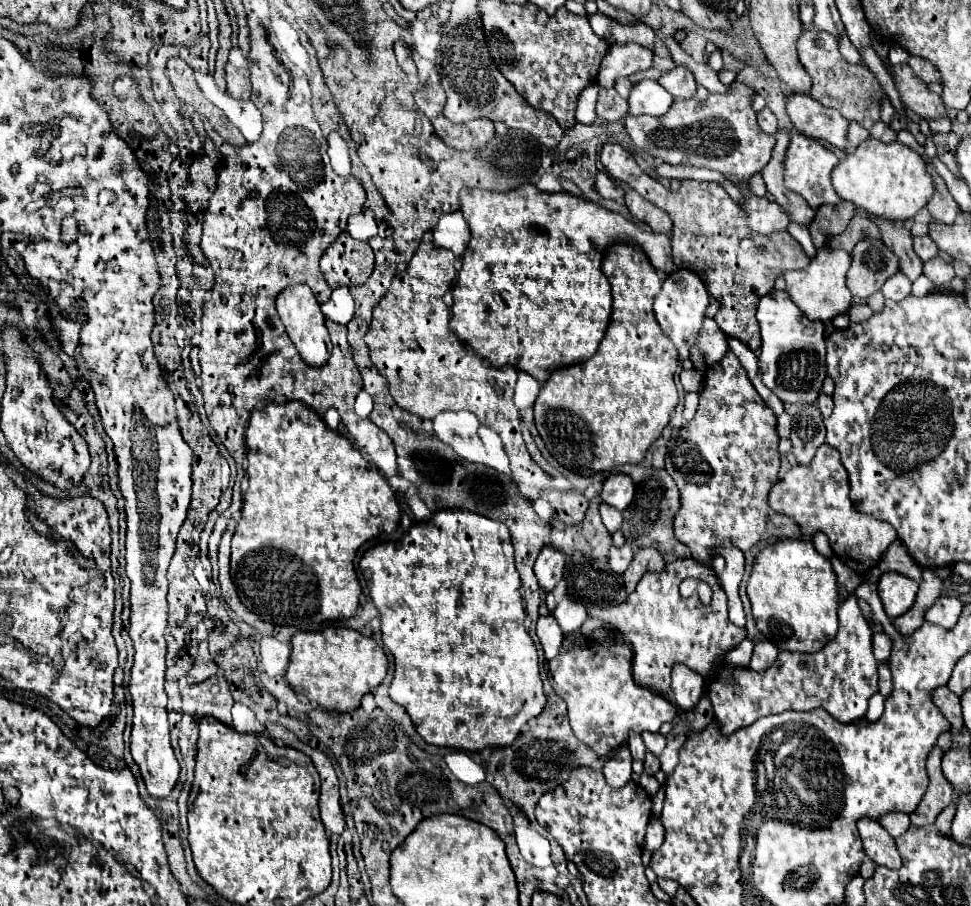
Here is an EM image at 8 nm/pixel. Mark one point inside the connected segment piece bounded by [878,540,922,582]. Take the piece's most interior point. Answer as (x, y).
(896, 559)

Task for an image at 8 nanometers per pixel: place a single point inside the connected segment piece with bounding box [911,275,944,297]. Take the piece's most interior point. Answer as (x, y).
(922, 286)

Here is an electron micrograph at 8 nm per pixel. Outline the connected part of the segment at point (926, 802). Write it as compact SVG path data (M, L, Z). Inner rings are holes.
M934 748L932 754L928 756L928 776L930 776L930 786L924 794L924 798L920 800L920 806L910 814L910 822L914 826L926 826L932 824L936 820L936 816L952 802L954 790L952 784L944 778L942 768L940 768L940 760L942 760L942 750Z

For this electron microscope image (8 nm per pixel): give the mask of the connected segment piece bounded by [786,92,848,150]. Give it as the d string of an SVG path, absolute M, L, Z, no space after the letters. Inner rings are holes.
M796 92L786 98L786 112L800 134L828 142L842 150L846 148L848 120L844 120L836 110L822 106L808 94Z

